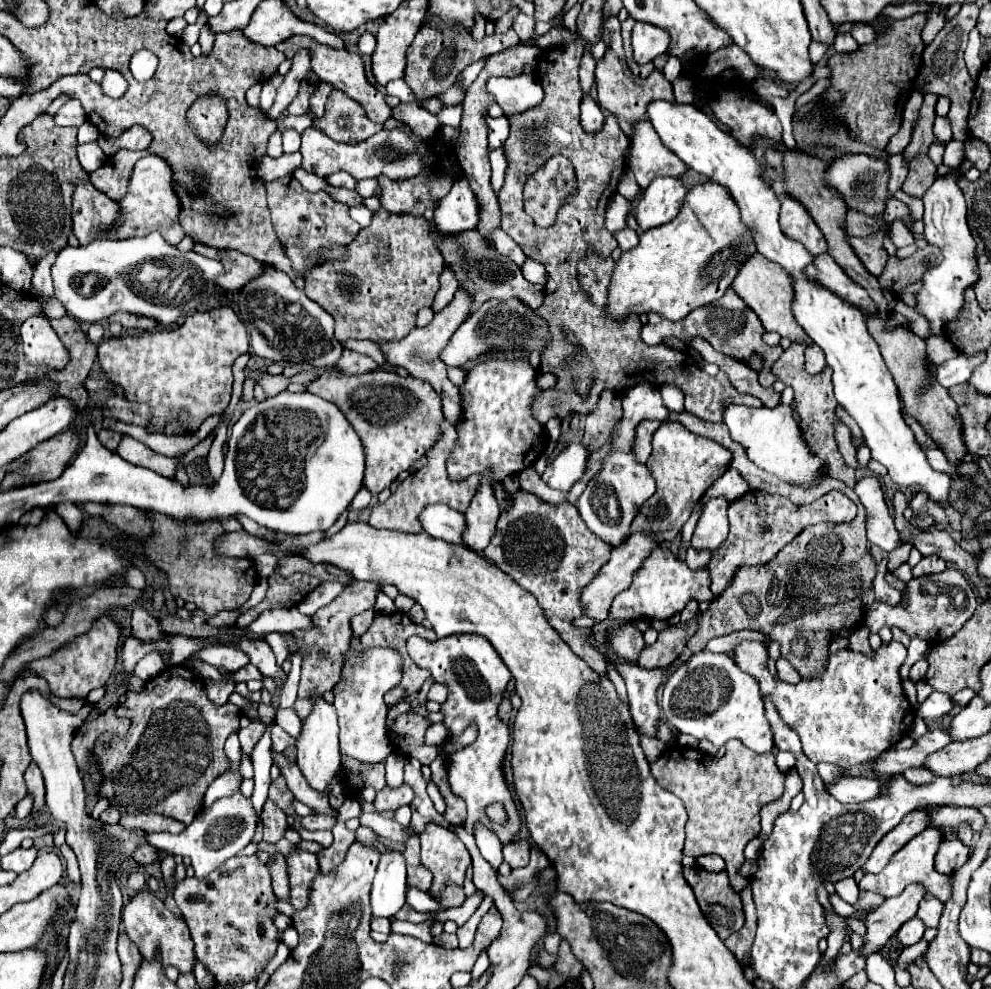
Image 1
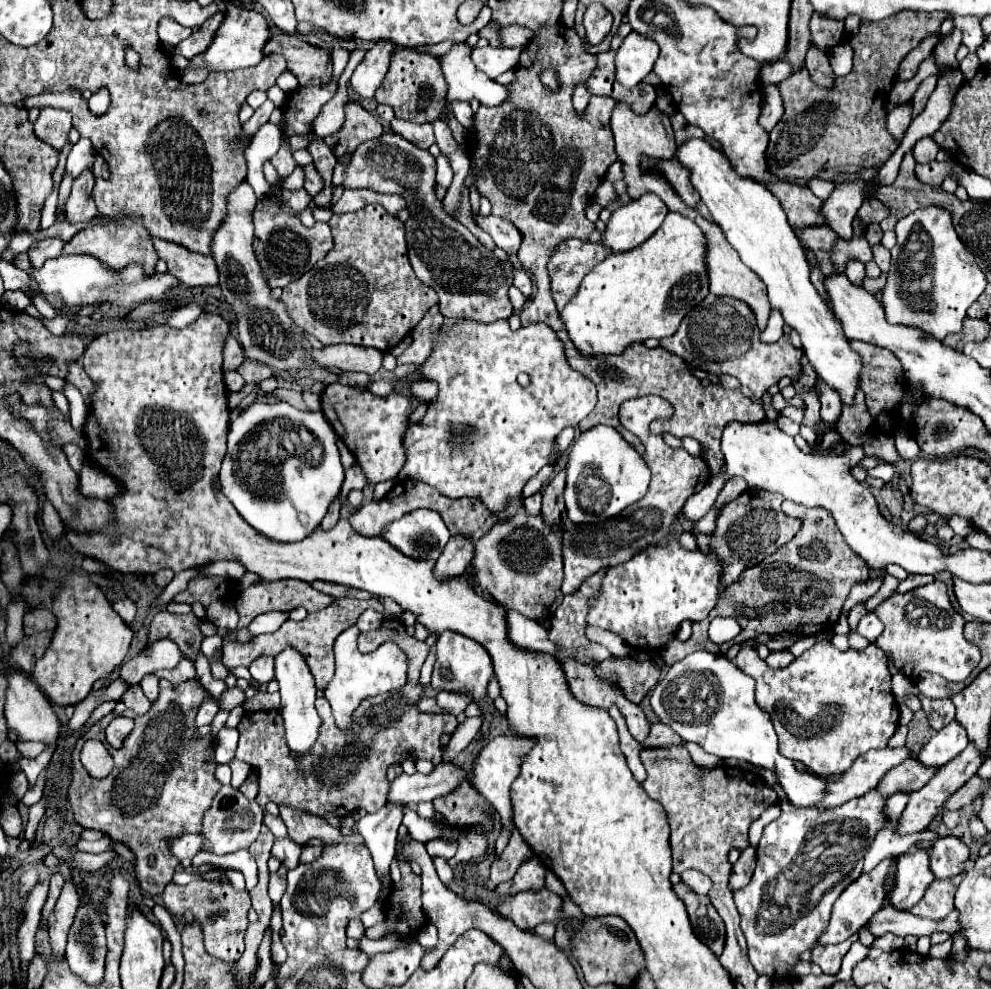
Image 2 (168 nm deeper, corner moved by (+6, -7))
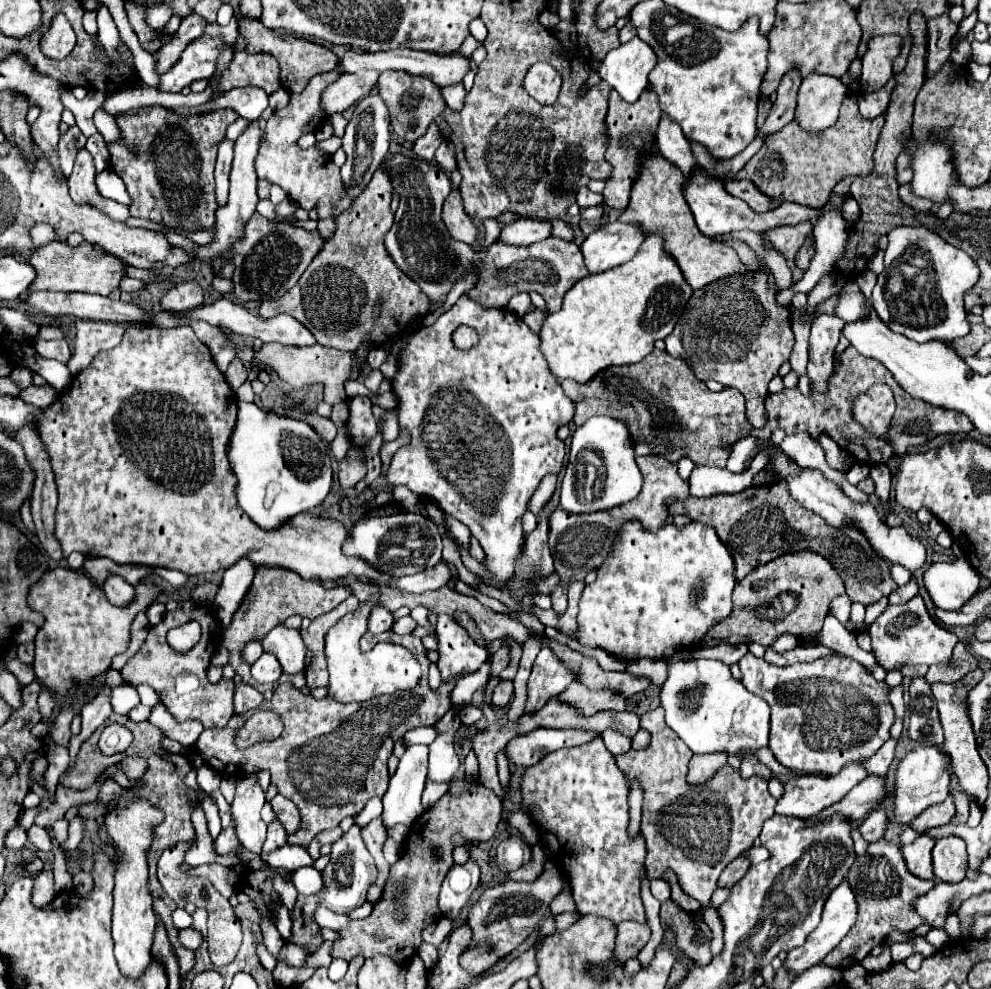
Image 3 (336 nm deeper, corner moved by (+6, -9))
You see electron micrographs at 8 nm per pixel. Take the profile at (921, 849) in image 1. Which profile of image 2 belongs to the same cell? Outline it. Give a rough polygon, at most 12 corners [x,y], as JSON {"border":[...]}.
{"border":[[897,857],[863,873],[833,903],[821,945],[841,943],[883,907]]}

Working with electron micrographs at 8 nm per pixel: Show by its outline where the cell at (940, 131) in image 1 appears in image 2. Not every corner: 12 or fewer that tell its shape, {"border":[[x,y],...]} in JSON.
{"border":[[923,137],[913,147],[917,163],[929,163],[941,147],[933,137]]}

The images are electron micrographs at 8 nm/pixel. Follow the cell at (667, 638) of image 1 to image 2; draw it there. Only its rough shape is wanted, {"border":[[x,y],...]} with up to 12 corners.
{"border":[[659,653],[647,661],[611,657],[597,675],[617,683],[633,703],[655,687]]}

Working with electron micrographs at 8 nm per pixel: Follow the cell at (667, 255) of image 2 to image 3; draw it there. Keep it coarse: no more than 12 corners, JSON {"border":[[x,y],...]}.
{"border":[[661,237],[583,277],[537,337],[555,379],[639,363],[691,297]]}

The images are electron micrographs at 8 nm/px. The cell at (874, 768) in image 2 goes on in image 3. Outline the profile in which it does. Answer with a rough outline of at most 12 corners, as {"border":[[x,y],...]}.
{"border":[[849,763],[833,777],[793,777],[775,813],[813,817],[867,773]]}

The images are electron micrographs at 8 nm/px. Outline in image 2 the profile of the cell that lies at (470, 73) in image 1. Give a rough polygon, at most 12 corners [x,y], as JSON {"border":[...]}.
{"border":[[475,47],[471,59],[491,79],[519,63],[525,47]]}

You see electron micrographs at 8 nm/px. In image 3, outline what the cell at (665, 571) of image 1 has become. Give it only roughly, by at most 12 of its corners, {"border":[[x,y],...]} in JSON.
{"border":[[625,521],[575,641],[621,661],[697,647],[733,611],[713,527]]}

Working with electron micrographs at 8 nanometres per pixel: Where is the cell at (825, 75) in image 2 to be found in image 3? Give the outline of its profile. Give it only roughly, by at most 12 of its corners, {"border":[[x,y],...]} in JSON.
{"border":[[805,77],[795,121],[807,133],[835,125],[847,87]]}

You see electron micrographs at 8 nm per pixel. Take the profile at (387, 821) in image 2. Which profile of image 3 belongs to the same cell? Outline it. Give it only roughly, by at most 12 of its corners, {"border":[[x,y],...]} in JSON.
{"border":[[411,745],[383,795],[383,823],[415,823],[427,745]]}

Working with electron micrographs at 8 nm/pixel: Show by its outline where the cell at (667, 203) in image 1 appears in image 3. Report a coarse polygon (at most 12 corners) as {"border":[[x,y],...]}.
{"border":[[619,221],[581,245],[589,275],[623,265],[645,235]]}

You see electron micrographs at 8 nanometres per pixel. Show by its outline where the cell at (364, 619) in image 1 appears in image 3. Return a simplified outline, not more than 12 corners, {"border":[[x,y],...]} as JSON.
{"border":[[377,607],[369,617],[373,635],[385,633],[393,627],[393,613]]}

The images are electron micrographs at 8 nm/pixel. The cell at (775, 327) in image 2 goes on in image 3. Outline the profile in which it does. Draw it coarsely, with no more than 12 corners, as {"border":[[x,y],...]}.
{"border":[[831,207],[813,227],[817,255],[803,279],[779,293],[791,305],[837,269],[845,253],[849,223]]}

